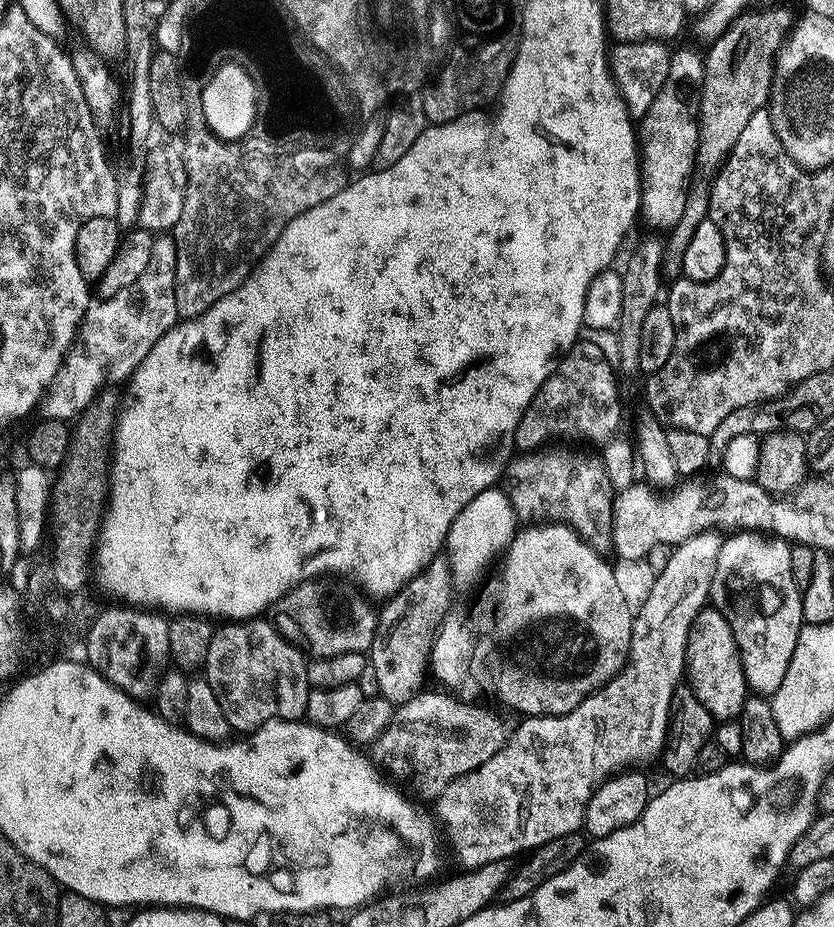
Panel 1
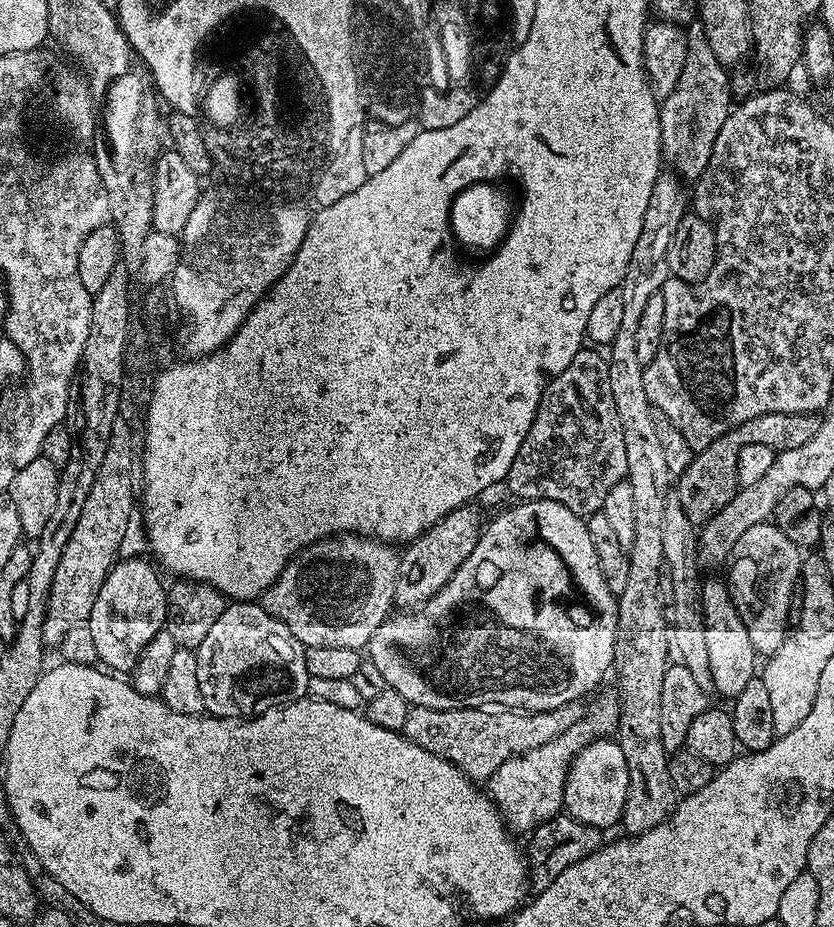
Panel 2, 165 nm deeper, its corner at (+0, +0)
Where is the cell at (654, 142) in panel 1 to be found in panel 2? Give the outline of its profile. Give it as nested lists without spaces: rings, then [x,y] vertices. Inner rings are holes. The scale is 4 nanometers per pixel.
[[[693,22],[687,25],[686,62],[678,78],[678,86],[660,104],[660,155],[663,163],[684,182],[699,180],[710,154],[714,150],[714,138],[722,130],[728,113],[733,107],[733,85],[730,83],[725,67],[714,58],[710,42],[706,38],[704,25]],[[729,84],[729,85],[728,85]],[[689,180],[689,181],[688,181]]]

